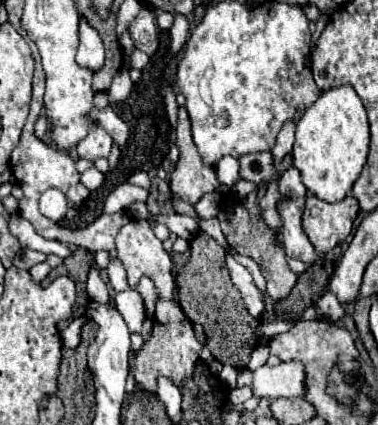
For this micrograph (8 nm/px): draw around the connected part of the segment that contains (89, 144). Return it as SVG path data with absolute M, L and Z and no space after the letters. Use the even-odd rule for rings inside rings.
M94 126L90 130L90 134L76 146L78 156L86 158L90 162L94 162L98 158L108 158L110 148L112 148L112 138L102 126Z

